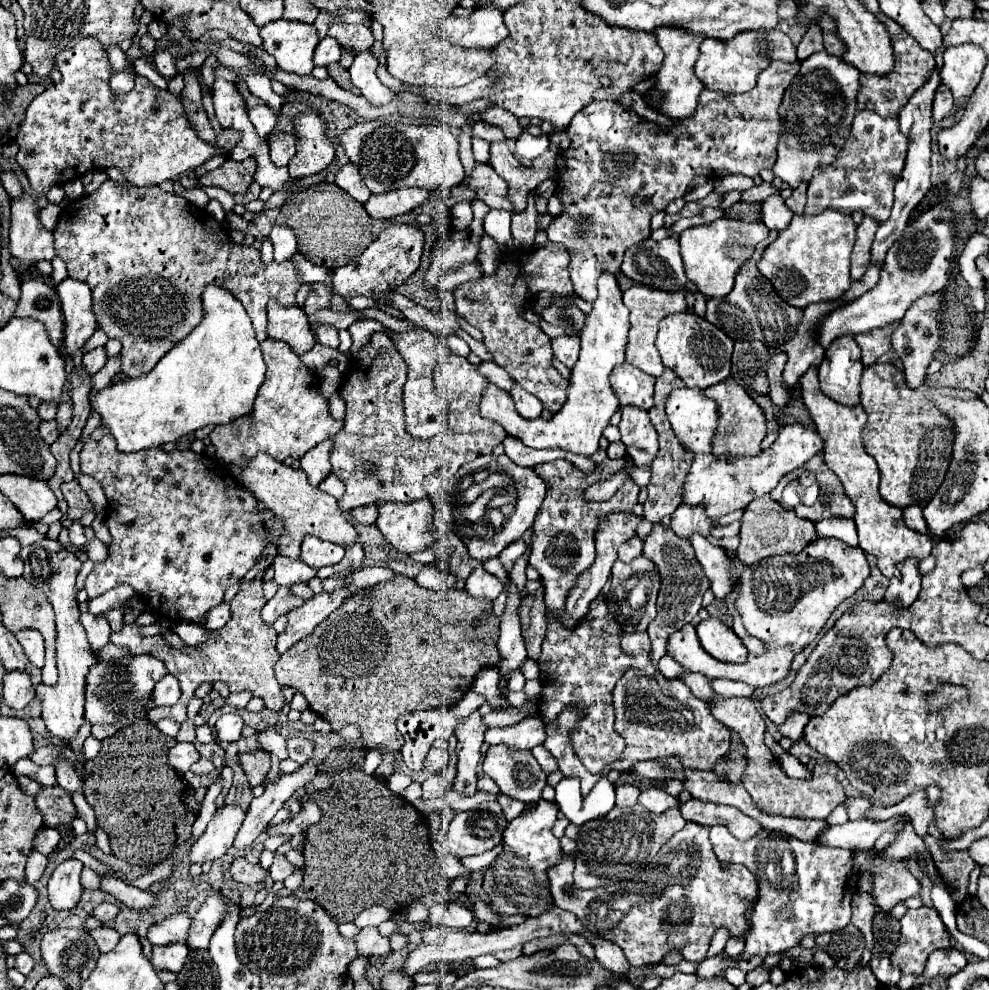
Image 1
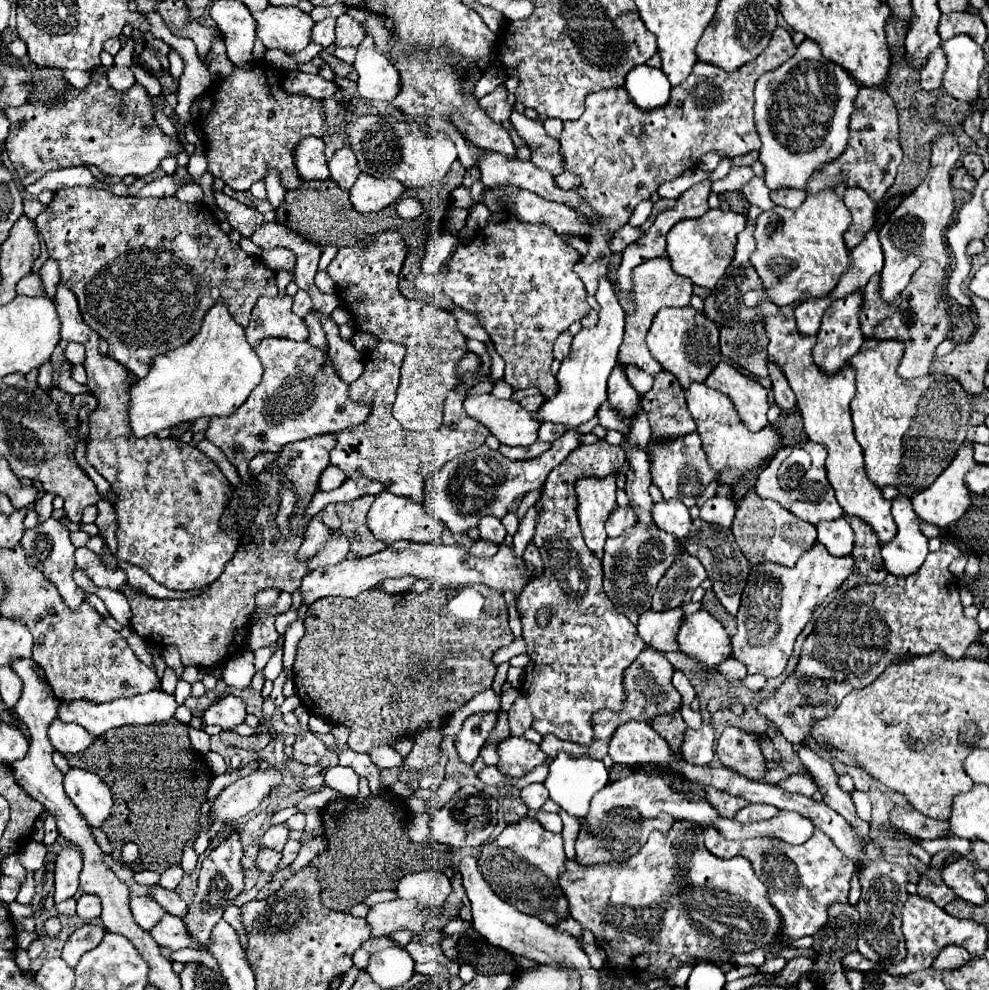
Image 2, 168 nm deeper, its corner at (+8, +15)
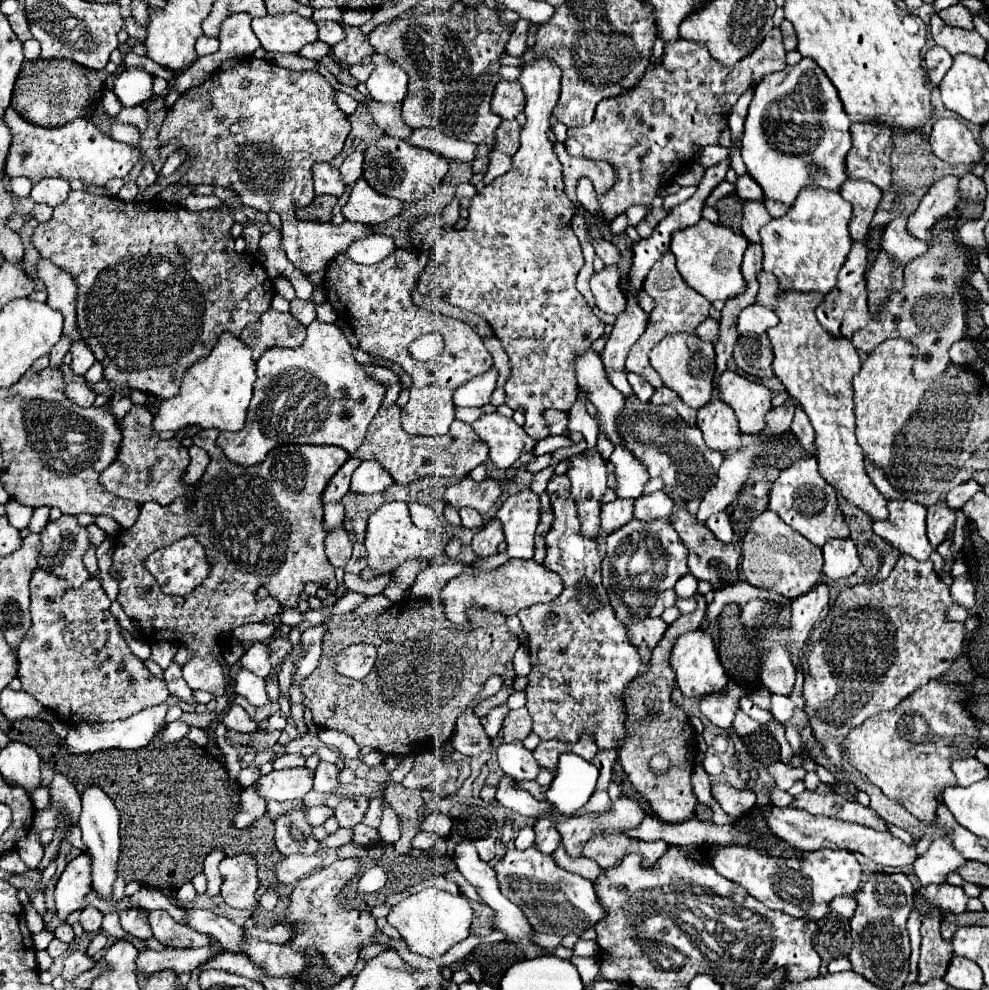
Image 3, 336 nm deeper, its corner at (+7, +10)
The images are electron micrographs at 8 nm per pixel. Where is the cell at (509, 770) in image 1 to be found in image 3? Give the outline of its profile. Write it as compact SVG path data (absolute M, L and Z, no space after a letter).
M521 742L501 744L497 748L497 762L501 770L515 780L535 780L539 774L533 752L527 750Z

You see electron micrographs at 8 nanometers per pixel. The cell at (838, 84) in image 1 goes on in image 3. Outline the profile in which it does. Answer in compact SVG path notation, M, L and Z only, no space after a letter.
M801 58L799 64L765 76L755 88L745 118L741 156L765 198L791 206L807 186L839 190L847 180L845 156L851 148L849 126L851 120L827 74L813 60Z

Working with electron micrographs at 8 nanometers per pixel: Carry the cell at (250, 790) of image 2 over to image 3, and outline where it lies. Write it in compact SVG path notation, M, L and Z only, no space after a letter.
M307 766L289 768L261 776L255 788L265 800L301 800L313 788L313 778L315 772L311 772Z

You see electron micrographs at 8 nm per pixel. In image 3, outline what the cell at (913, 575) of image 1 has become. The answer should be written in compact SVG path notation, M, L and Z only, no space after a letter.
M887 500L889 518L875 520L873 532L891 542L901 554L911 554L915 560L927 560L935 550L925 534L927 508L911 500Z

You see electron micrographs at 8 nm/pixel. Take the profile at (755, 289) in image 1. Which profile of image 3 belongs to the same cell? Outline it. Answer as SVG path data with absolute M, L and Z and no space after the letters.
M747 202L743 204L743 222L741 222L741 230L747 236L749 242L759 244L759 228L765 226L767 222L771 222L771 214L765 210L763 202Z

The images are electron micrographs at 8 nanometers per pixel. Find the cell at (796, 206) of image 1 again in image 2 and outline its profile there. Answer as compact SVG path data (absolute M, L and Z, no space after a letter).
M778 189L770 193L770 199L776 205L788 207L788 209L798 209L802 205L802 201L806 199L806 193L802 189Z

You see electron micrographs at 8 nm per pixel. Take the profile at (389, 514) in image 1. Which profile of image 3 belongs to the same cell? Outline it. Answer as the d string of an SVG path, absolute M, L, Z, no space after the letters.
M385 502L377 512L371 514L365 532L365 548L367 548L367 566L377 570L377 574L393 574L397 566L405 560L421 560L429 562L445 550L445 534L437 534L431 530L421 530L411 522L409 508L405 502Z

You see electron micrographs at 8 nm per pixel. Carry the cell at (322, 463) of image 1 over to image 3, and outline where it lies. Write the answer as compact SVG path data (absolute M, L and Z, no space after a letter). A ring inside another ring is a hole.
M201 430L197 436L193 436L193 444L203 448L209 454L209 464L201 480L193 484L193 494L187 504L185 498L177 498L169 506L161 506L157 502L145 502L141 506L141 514L137 522L121 530L119 536L113 538L113 564L111 572L119 574L119 596L117 602L121 608L139 622L141 634L147 642L157 640L177 640L193 650L193 658L183 666L183 678L187 680L189 688L193 690L207 690L215 696L223 696L225 690L225 676L223 668L217 664L217 660L209 654L209 648L217 644L221 634L231 634L233 628L243 626L247 622L257 622L257 598L255 590L259 586L265 586L273 598L281 602L283 608L297 608L299 596L305 590L307 582L317 582L319 586L327 588L331 594L337 590L335 580L335 568L329 564L325 556L325 528L323 528L323 504L321 494L325 492L325 486L329 484L329 478L343 466L343 462L349 458L349 454L337 446L303 446L303 444L285 444L277 446L273 452L267 454L267 458L261 464L255 466L237 466L231 462L223 450L215 444L219 432L217 430ZM185 536L197 538L197 542L205 548L207 560L211 564L209 578L189 598L177 598L177 596L163 596L163 590L157 586L155 578L145 570L145 558L175 540L181 540Z

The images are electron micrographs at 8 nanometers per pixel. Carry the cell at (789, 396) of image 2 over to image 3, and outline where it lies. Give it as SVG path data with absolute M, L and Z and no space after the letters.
M797 406L797 410L795 410L795 418L793 418L791 430L793 430L793 434L799 438L801 446L805 448L805 452L807 452L809 456L815 456L815 454L817 454L817 450L813 450L815 432L813 432L813 426L811 426L811 422L809 422L809 418L805 416L805 412L803 412L801 406Z

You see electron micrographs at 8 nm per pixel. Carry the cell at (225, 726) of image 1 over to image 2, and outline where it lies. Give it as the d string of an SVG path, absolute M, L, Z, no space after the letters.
M226 695L216 699L206 709L206 713L202 715L202 721L204 725L220 725L222 729L234 729L236 725L244 723L244 717L246 717L244 701L238 697Z

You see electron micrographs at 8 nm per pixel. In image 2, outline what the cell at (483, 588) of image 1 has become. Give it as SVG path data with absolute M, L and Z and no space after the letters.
M480 539L480 541L476 541L476 543L470 547L470 555L474 555L474 557L492 557L492 553L496 553L496 549L498 549L496 545Z

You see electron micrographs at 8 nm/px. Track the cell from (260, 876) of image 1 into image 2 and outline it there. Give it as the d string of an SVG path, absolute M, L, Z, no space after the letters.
M260 849L256 859L254 859L254 865L264 871L264 873L274 873L278 869L278 861L282 859L280 853L272 851L272 849Z

